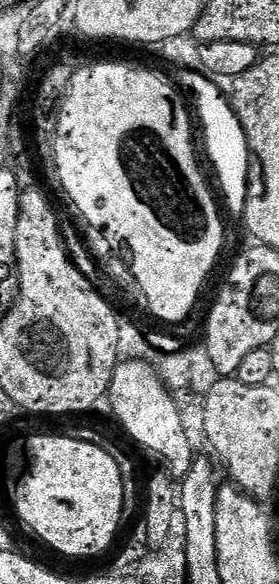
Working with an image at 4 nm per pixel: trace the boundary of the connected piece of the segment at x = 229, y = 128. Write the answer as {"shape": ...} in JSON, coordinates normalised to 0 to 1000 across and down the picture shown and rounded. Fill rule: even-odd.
{"shape":[[[703,122],[659,127],[649,151],[659,159],[685,158],[688,168],[699,170],[695,190],[706,193],[710,211],[713,205],[728,211],[728,233],[742,238],[742,267],[771,286],[774,305],[785,307],[781,327],[792,330],[796,348],[806,356],[814,348],[814,356],[835,368],[867,372],[892,354],[885,300],[900,295],[900,281],[907,288],[900,252],[885,247],[878,229],[864,223],[864,209],[849,209],[842,192],[828,187],[828,173],[806,163],[803,152],[796,158],[771,146],[781,142],[767,135],[746,134],[724,122]]]}

